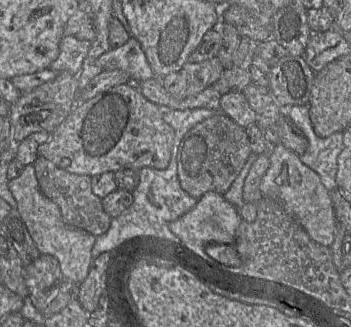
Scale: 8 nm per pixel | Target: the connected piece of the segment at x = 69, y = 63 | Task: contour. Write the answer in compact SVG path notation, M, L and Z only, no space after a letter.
M63 36L59 42L58 57L49 68L55 72L68 71L79 75L90 46L91 41L79 40L74 36Z

